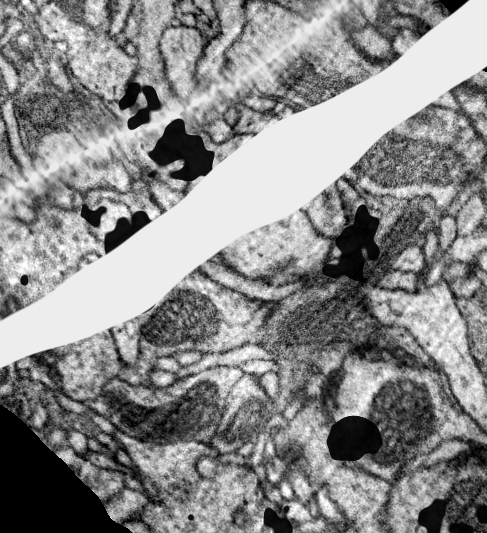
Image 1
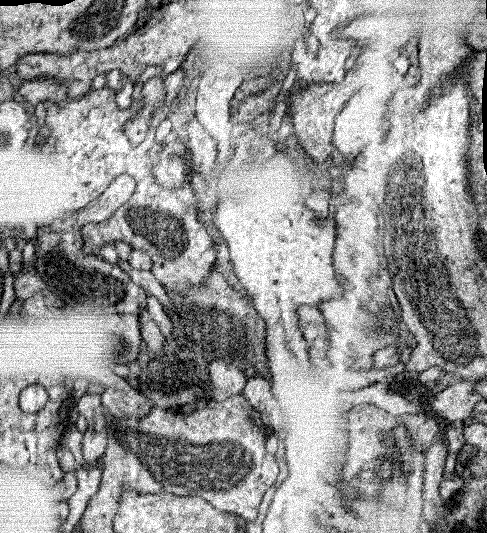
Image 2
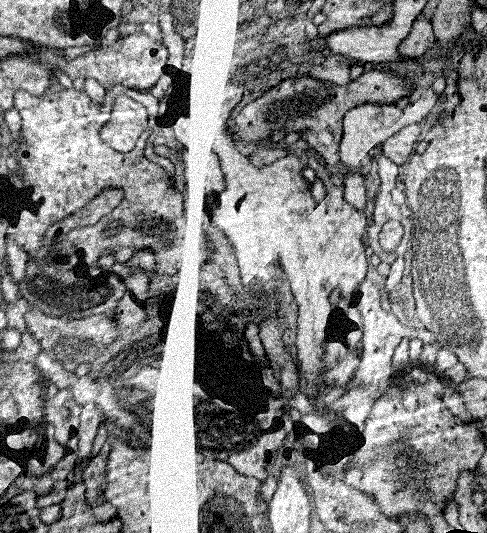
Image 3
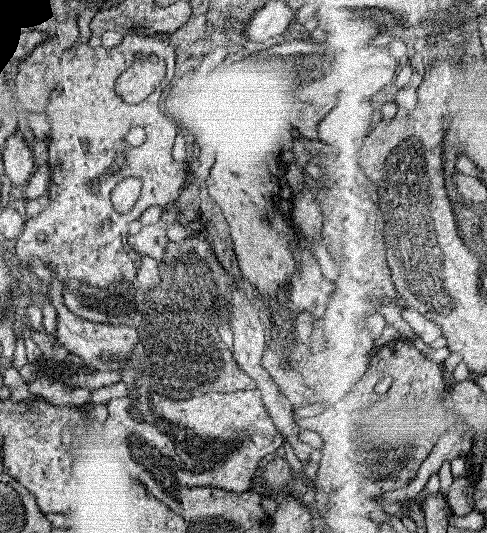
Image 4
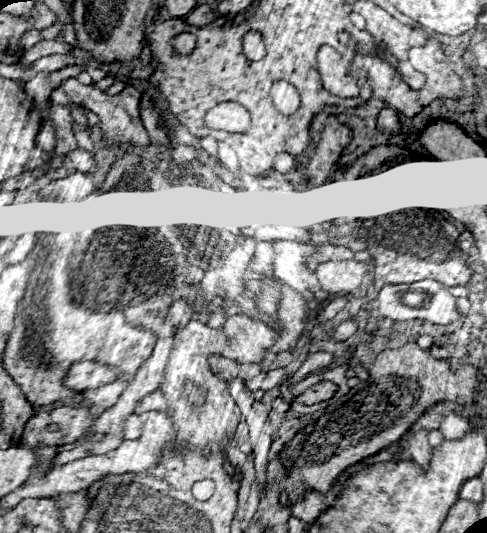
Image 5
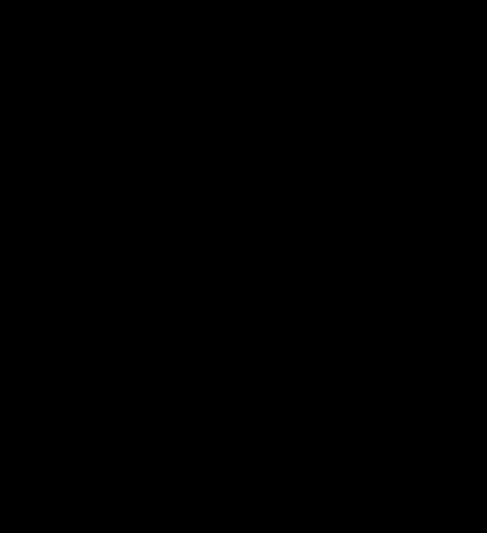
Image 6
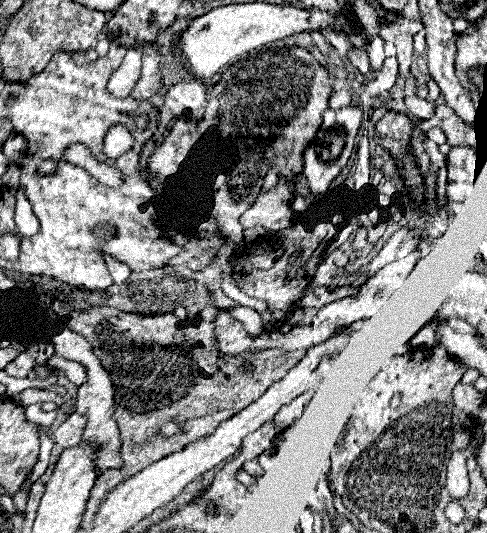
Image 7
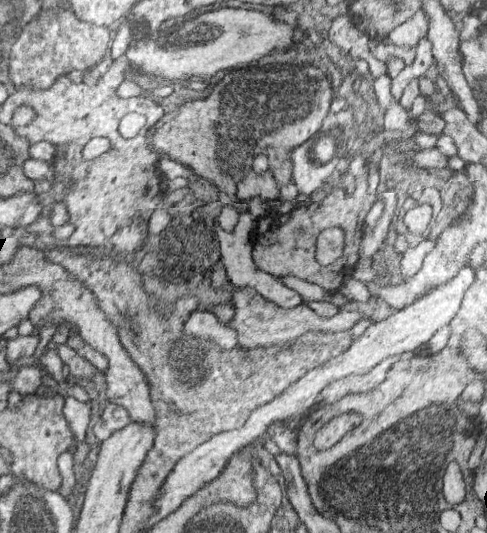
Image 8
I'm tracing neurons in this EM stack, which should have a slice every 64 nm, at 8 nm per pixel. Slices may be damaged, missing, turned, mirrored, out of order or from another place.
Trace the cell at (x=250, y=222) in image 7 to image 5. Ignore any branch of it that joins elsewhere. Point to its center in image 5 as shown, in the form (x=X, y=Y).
(x=337, y=280)

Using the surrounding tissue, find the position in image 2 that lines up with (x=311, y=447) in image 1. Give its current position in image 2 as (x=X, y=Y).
(x=136, y=419)

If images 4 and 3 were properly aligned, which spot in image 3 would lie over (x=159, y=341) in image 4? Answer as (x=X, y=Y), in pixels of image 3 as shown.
(x=124, y=357)

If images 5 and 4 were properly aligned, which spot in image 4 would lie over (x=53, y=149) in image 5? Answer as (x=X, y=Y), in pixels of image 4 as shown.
(x=73, y=409)

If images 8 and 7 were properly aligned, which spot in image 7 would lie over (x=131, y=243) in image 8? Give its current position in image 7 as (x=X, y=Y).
(x=87, y=277)

